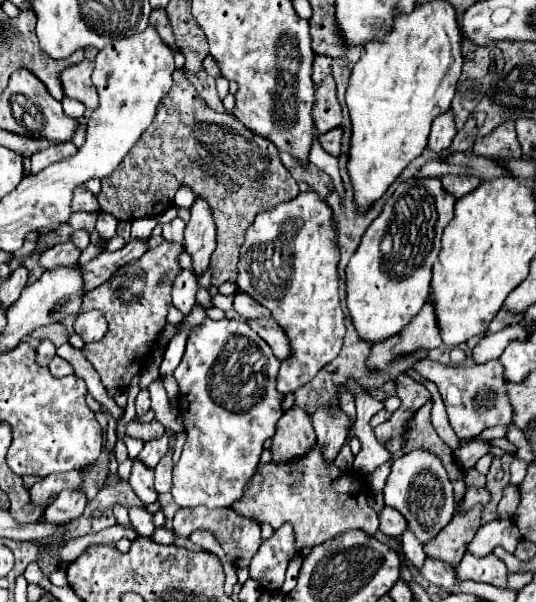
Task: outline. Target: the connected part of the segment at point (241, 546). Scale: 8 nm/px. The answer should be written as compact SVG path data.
M203 506L197 508L179 508L175 518L173 518L173 530L179 536L189 536L193 530L209 530L215 534L215 538L219 540L221 548L227 554L227 560L235 566L235 568L247 568L253 554L259 550L261 544L261 526L257 522L253 522L253 518L241 518L233 508L229 510L209 510Z

